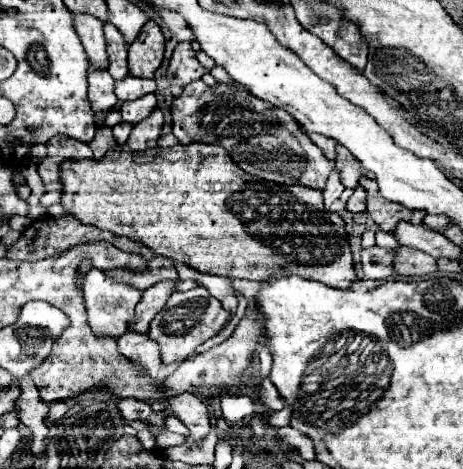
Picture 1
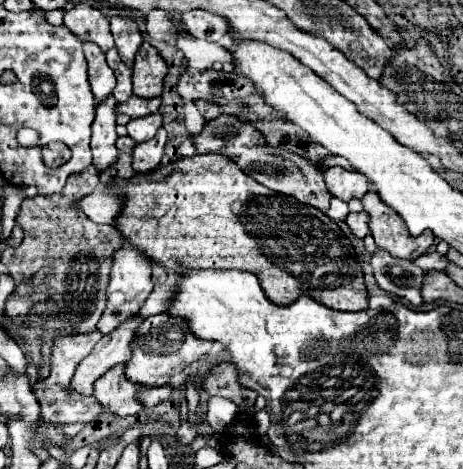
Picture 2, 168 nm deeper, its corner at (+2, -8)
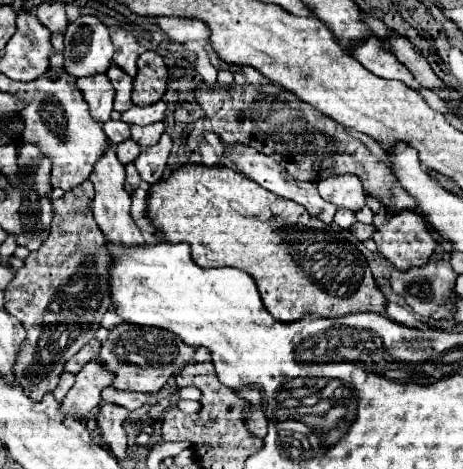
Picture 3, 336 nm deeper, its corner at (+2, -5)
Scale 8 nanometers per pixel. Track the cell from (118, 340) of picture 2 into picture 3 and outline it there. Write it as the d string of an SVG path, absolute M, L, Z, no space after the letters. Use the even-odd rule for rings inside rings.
M89 361L81 369L81 373L77 373L75 385L61 401L61 413L85 421L87 415L101 405L101 391L109 387L111 381L113 377L105 373L103 365L97 365L97 361Z

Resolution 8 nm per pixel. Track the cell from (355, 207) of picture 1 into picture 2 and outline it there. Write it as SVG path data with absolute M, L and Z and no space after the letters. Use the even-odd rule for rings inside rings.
M351 212L345 222L351 228L351 232L359 238L365 238L369 234L369 216L367 216L367 212Z

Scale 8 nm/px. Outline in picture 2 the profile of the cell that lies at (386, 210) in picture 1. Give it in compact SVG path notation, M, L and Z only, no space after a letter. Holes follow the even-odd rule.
M367 192L363 198L363 208L369 214L369 228L379 248L387 250L391 256L413 260L429 250L429 246L435 242L435 236L431 232L423 232L419 236L409 236L409 230L405 228L405 222L397 212L391 208L385 208L381 204L379 196L375 192Z

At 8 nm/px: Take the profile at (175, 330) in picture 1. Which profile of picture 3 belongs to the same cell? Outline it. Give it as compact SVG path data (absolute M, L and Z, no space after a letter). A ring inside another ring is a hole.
M121 323L109 331L109 337L101 343L97 361L115 375L113 387L119 391L139 391L139 393L157 393L171 375L175 375L183 365L187 365L193 357L195 349L185 343L175 343L171 333L163 329L145 329L139 325ZM161 351L161 357L155 355ZM139 355L139 357L137 357ZM157 361L157 363L155 363Z

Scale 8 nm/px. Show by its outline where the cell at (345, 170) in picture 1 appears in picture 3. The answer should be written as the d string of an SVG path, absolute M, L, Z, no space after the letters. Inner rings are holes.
M341 175L331 177L329 181L321 181L319 195L325 201L331 201L333 205L349 211L359 211L365 207L365 193L361 193L361 181L353 175Z

